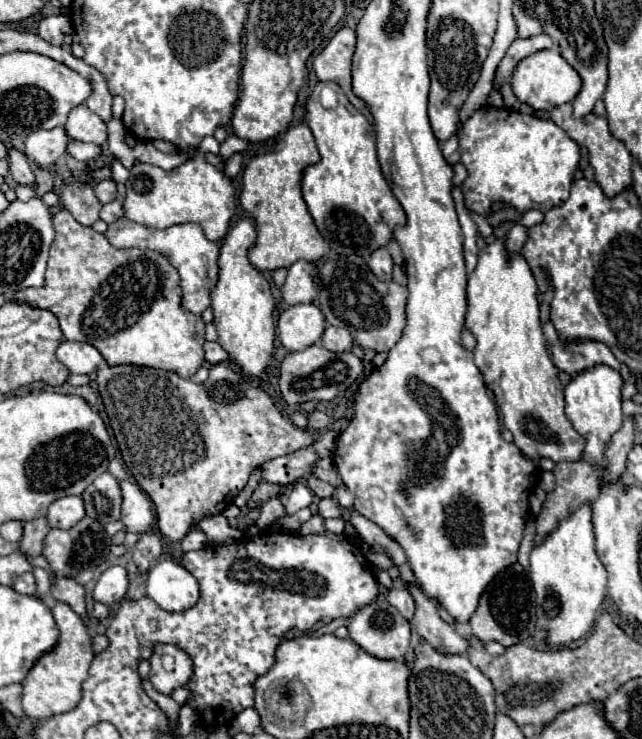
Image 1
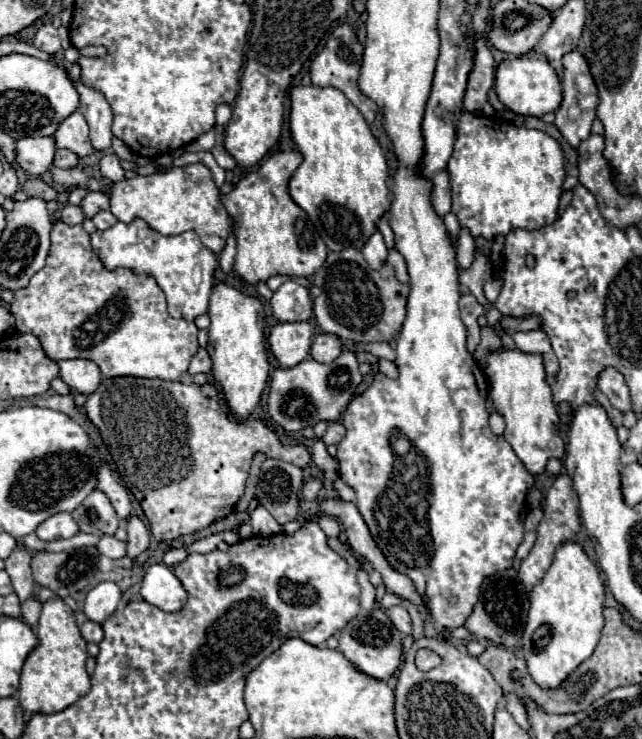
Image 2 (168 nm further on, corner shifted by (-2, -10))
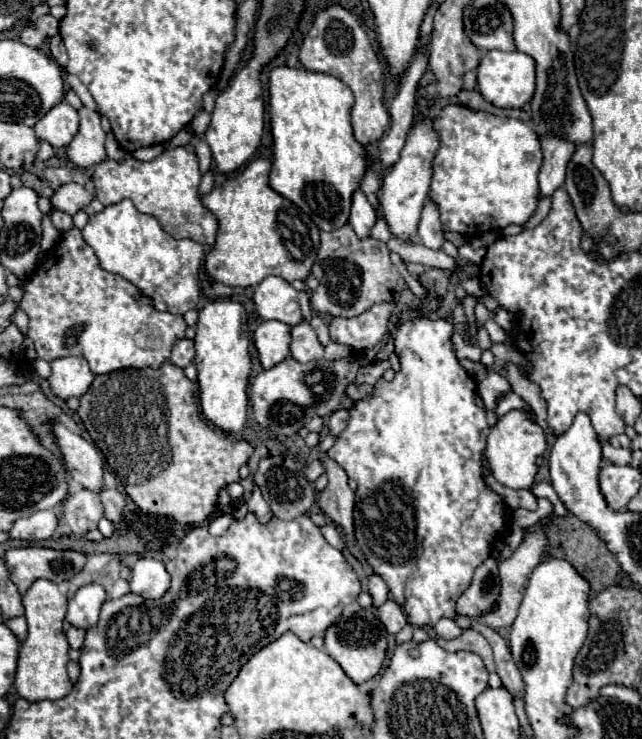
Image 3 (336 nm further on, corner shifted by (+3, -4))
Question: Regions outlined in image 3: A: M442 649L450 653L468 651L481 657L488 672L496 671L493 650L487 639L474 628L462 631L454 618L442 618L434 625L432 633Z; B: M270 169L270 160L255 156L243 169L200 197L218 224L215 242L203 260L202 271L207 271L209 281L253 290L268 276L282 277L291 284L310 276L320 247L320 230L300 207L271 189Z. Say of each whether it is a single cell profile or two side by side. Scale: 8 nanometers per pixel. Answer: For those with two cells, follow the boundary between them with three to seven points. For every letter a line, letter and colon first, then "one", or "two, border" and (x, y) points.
A: two, border (462, 632), (454, 638), (435, 638)
B: one

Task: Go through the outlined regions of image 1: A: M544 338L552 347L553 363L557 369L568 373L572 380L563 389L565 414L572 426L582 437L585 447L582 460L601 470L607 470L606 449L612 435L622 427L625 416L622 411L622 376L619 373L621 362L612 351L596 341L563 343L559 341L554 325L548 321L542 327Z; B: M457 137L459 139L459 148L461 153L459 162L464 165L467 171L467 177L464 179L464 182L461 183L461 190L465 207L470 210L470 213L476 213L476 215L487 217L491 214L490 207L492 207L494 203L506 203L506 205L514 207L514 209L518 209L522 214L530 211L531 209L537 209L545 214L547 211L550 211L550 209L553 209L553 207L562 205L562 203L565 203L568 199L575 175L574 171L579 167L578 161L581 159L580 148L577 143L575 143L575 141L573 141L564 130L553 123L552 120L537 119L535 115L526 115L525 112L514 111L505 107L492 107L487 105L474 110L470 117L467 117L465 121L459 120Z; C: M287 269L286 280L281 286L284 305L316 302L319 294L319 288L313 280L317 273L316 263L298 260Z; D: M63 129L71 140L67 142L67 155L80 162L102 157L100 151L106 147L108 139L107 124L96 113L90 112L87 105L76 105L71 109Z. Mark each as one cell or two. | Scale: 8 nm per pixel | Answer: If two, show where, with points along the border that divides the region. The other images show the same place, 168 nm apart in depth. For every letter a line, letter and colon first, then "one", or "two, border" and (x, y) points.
A: two, border (618, 372), (607, 364), (596, 364), (572, 376)
B: one
C: one
D: two, border (71, 140), (82, 140), (98, 144), (102, 148)

